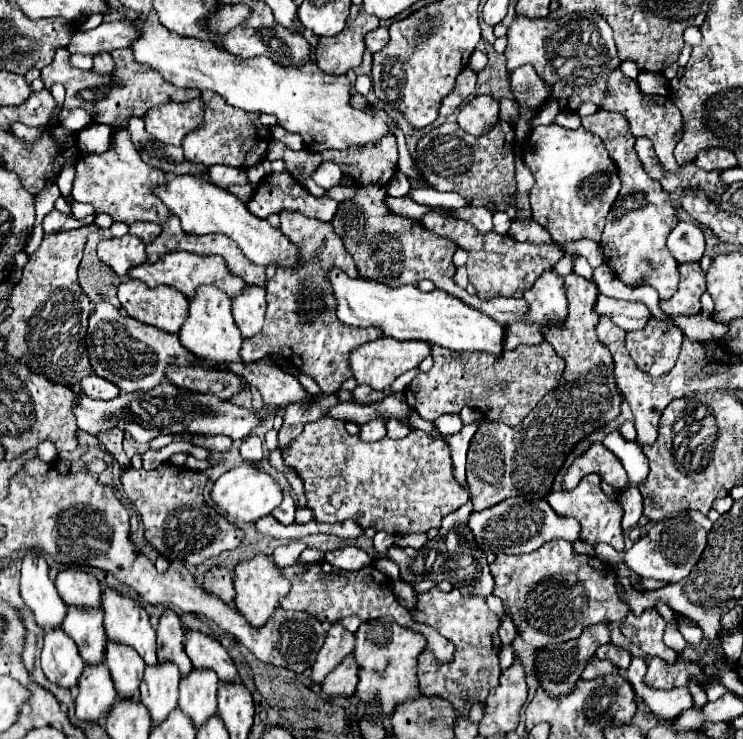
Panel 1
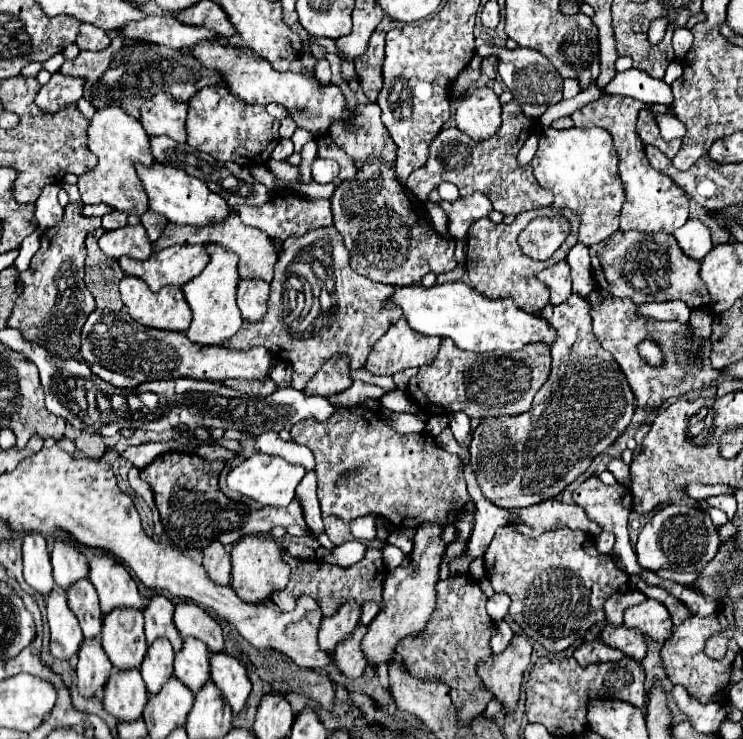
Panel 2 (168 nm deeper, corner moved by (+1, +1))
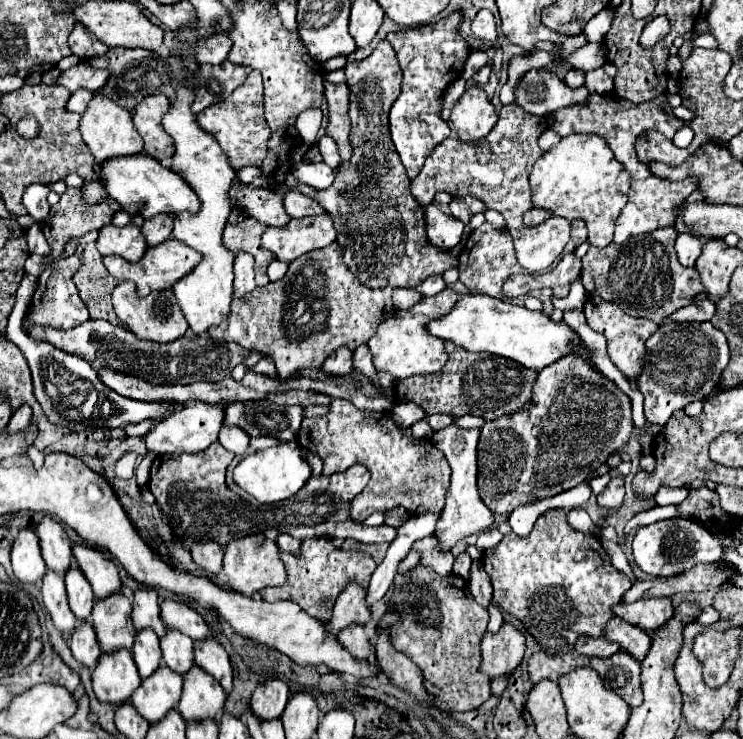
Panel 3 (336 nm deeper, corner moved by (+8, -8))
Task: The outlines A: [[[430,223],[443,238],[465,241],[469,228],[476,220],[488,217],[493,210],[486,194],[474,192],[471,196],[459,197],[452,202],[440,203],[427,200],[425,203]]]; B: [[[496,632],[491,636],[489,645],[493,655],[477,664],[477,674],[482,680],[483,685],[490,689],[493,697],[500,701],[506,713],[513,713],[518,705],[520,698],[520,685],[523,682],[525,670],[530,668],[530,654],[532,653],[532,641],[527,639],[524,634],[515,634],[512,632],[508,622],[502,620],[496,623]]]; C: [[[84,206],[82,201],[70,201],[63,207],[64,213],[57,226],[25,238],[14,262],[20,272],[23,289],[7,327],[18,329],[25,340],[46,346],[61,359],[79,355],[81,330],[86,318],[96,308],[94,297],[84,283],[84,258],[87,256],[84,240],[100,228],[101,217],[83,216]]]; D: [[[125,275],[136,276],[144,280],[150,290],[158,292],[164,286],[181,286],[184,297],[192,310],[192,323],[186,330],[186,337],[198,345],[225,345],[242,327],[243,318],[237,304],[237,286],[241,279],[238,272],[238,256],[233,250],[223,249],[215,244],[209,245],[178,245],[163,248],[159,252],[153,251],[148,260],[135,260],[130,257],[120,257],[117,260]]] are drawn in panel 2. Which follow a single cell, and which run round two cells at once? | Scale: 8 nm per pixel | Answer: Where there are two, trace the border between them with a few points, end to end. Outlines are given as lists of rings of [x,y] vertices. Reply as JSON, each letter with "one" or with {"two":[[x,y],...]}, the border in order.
{"A":{"two":[[439,203],[439,206],[446,214],[448,231],[451,236]]},"B":{"two":[[514,633],[507,645],[498,653],[493,654]]},"C":{"two":[[41,232],[38,248],[31,257],[27,268],[20,273]]},"D":{"two":[[205,245],[208,257],[207,263],[197,276],[189,279],[181,287]]}}

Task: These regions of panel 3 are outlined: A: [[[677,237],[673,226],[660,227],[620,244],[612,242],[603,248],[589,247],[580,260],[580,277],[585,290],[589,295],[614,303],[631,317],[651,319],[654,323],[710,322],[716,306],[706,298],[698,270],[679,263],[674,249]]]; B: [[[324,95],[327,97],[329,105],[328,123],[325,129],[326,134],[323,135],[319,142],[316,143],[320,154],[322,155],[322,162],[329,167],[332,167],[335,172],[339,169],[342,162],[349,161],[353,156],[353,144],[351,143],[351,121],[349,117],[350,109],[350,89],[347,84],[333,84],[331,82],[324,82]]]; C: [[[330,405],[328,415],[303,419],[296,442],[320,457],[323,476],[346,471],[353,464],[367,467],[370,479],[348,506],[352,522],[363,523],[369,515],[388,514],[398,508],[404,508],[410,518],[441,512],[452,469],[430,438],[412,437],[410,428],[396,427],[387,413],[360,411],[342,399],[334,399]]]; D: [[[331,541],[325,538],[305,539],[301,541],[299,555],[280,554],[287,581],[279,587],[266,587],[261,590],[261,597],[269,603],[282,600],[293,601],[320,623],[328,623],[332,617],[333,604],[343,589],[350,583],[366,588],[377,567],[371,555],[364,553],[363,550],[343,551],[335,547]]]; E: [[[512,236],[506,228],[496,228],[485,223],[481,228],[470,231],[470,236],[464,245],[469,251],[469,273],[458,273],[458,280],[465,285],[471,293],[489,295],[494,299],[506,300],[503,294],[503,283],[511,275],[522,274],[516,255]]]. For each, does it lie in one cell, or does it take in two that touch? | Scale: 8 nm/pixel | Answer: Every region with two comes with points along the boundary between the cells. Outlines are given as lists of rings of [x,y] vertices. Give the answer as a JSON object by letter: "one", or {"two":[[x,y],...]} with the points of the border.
{"A":{"two":[[705,298],[690,302],[674,310],[665,319],[666,321]]},"B":{"two":[[326,134],[334,141],[341,162]]},"C":"one","D":"one","E":"one"}

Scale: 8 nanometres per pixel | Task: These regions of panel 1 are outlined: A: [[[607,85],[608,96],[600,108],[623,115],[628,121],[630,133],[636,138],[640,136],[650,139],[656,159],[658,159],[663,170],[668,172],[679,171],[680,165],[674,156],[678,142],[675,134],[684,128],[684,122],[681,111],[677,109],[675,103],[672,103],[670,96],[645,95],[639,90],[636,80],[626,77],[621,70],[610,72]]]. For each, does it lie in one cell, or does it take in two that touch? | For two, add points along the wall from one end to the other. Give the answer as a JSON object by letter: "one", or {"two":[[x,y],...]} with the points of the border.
{"A":"one"}

